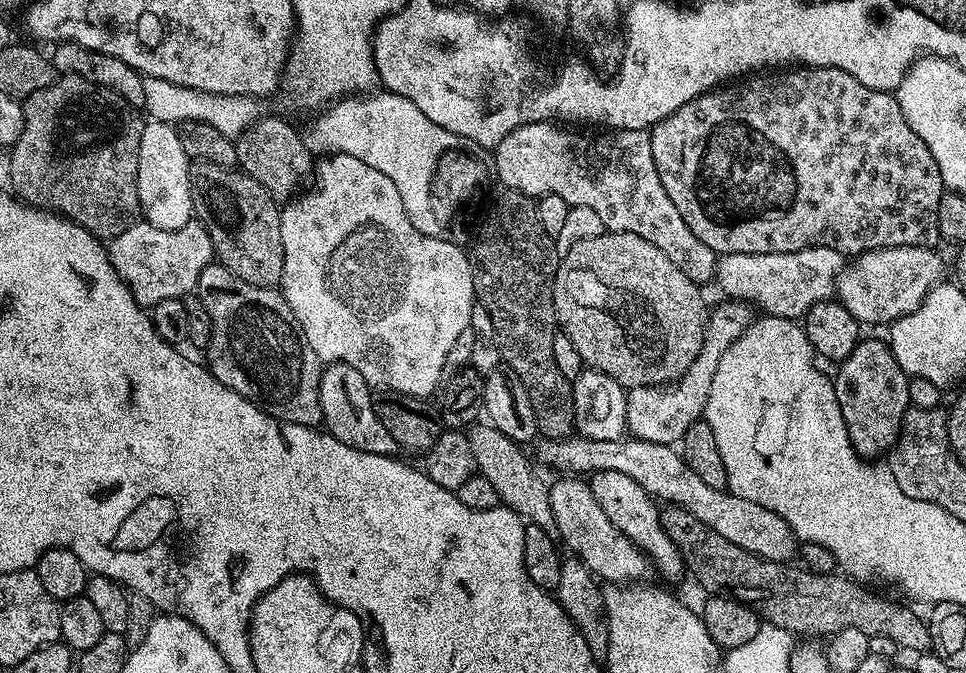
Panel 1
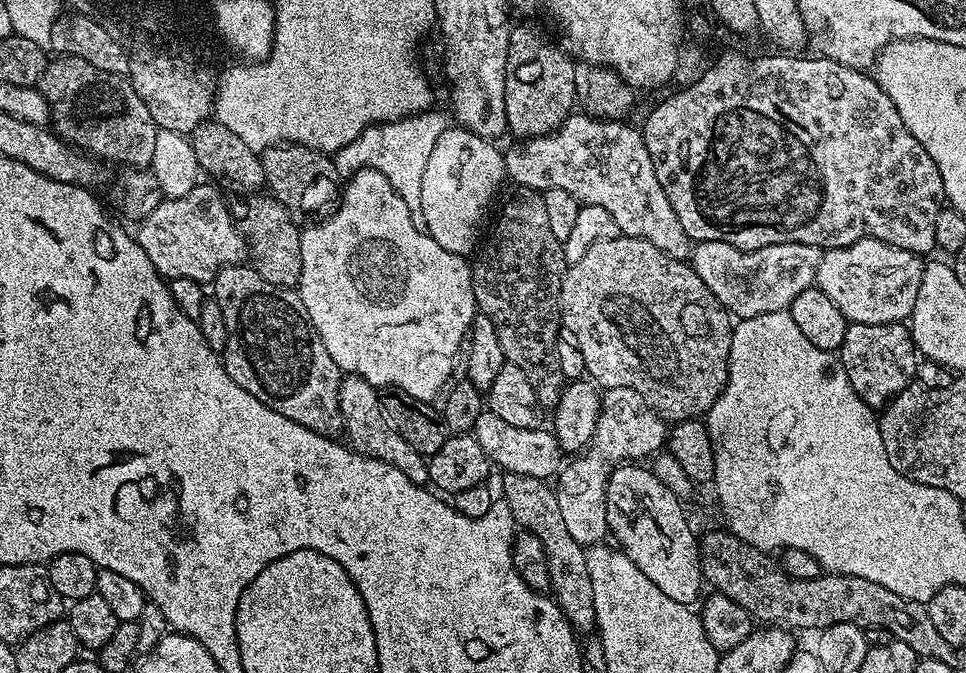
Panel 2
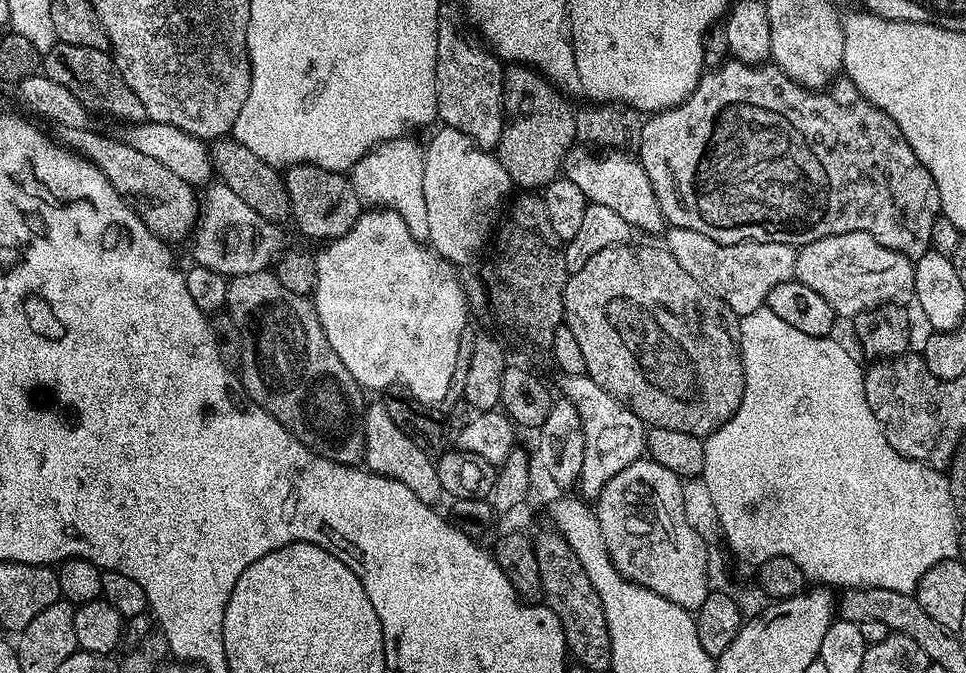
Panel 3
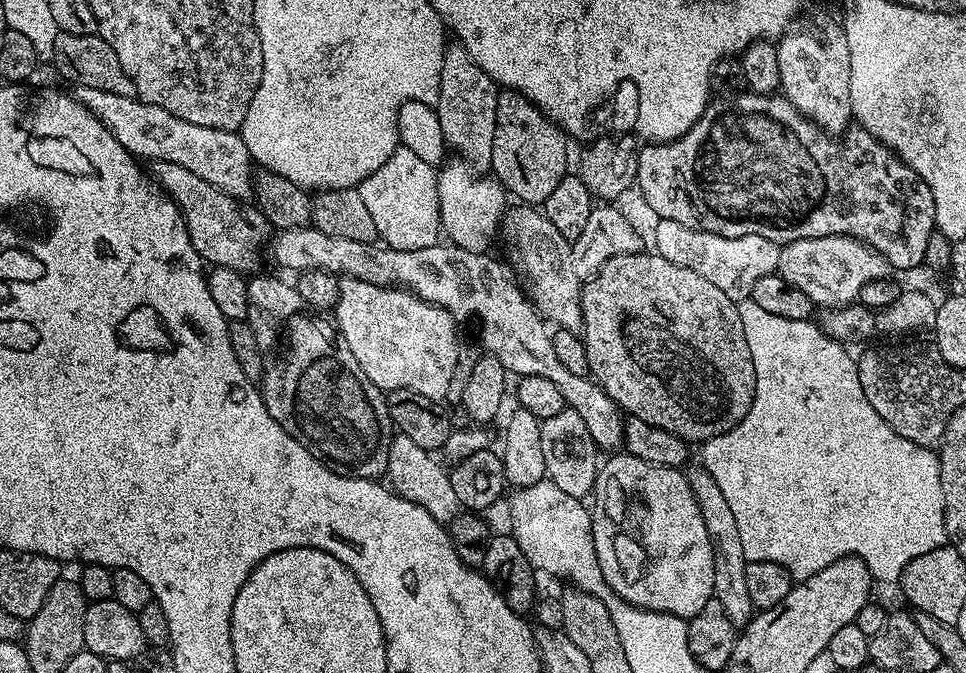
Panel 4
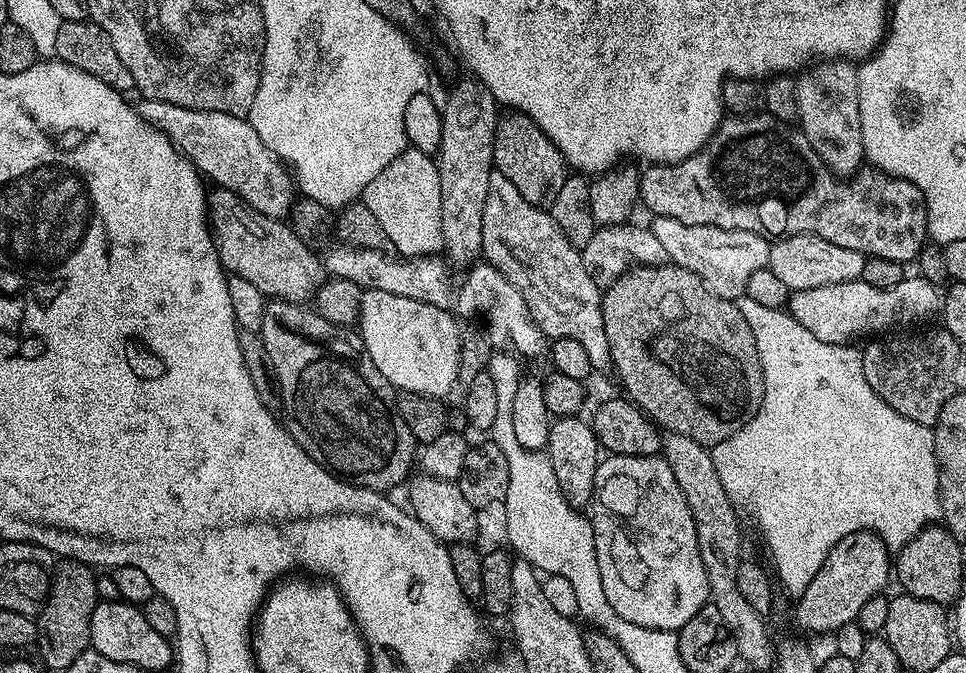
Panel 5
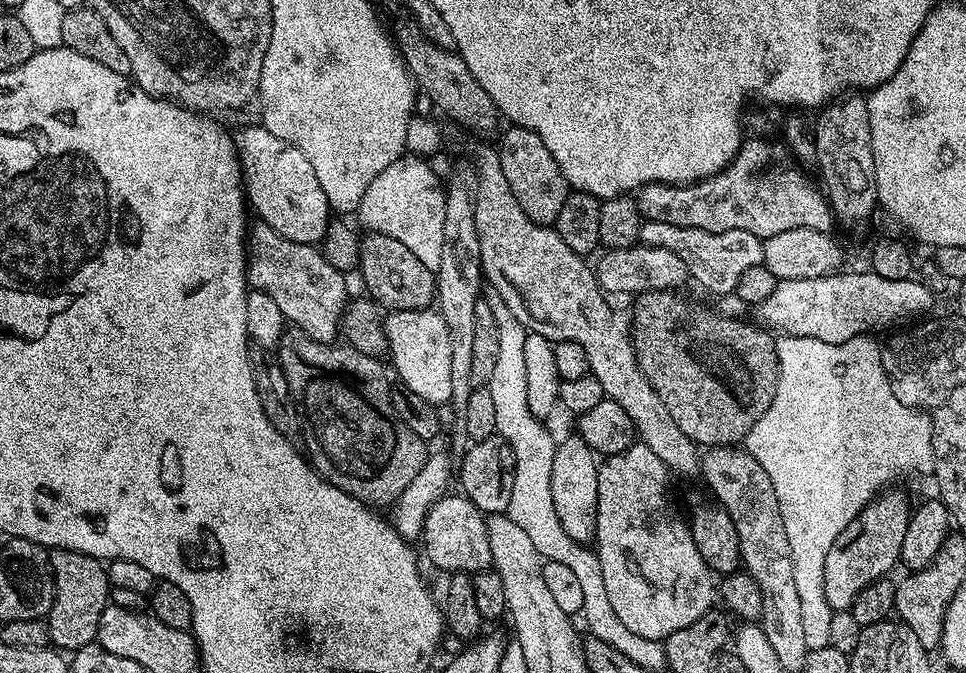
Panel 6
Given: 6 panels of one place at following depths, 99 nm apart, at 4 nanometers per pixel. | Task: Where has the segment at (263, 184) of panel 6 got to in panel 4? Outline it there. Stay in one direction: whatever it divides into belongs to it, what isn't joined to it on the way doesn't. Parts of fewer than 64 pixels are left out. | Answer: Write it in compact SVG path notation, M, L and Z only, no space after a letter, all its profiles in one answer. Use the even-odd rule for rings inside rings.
M93 88L83 89L79 93L78 99L93 116L97 116L104 126L111 130L114 138L118 138L133 157L149 156L150 159L156 160L155 162L167 162L182 166L186 170L190 170L190 174L198 174L198 178L206 178L206 182L210 182L210 186L218 186L218 190L222 190L228 196L243 198L243 196L251 197L253 195L254 171L252 172L252 168L254 169L254 161L243 138L240 137L239 131L227 132L210 126L194 126L194 122L186 122L182 118L170 114L170 110L166 110L162 106L154 106L139 98L119 96Z

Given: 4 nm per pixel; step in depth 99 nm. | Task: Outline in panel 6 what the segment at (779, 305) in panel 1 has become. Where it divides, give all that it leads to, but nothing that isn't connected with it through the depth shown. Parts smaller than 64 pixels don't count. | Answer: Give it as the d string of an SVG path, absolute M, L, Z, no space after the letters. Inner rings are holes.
M644 220L640 225L639 243L656 246L678 254L686 262L686 270L693 281L697 280L704 288L709 288L716 298L735 292L738 278L749 266L764 263L764 241L746 230L726 230L711 232L690 226L670 226L670 222Z

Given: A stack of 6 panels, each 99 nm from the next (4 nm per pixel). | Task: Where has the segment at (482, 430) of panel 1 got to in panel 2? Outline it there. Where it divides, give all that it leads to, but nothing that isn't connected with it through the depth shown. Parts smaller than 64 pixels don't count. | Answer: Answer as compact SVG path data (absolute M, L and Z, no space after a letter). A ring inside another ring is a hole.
M509 472L502 478L504 492L502 498L504 503L510 506L512 517L521 529L533 532L542 542L542 548L546 550L547 574L550 575L550 592L553 599L577 633L583 634L588 630L590 632L595 625L596 611L593 586L586 565L586 550L582 544L575 542L571 537L570 530L563 521L555 489L545 481L530 475Z

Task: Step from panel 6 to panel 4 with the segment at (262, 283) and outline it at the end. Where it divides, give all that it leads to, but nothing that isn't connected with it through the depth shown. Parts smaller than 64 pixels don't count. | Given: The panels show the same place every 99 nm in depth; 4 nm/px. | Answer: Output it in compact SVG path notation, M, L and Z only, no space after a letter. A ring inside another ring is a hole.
M164 162L159 168L160 180L168 187L167 195L175 200L180 209L190 242L201 261L241 274L255 273L256 263L260 260L260 236L248 221L247 214L236 205L239 204L237 197L226 195L218 190L218 186L210 186L206 178L198 178L198 174L190 174L190 170L177 164Z

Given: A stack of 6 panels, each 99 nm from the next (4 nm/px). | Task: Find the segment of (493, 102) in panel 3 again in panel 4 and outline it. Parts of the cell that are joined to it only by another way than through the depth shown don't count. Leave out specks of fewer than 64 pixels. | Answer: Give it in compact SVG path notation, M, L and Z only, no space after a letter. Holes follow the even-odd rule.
M458 42L449 43L442 58L438 98L434 105L436 120L445 142L460 155L457 157L480 174L487 173L492 167L497 95L498 85L488 77L486 70L482 70Z

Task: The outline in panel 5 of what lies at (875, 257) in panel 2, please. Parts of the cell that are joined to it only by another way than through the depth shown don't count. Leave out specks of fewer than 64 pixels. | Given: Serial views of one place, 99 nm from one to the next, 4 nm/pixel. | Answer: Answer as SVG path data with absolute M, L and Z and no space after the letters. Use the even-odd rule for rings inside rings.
M782 236L768 249L768 269L792 292L814 290L818 286L834 286L842 282L859 280L864 275L866 257L861 252L846 250L846 246L834 246L826 238L817 236Z

